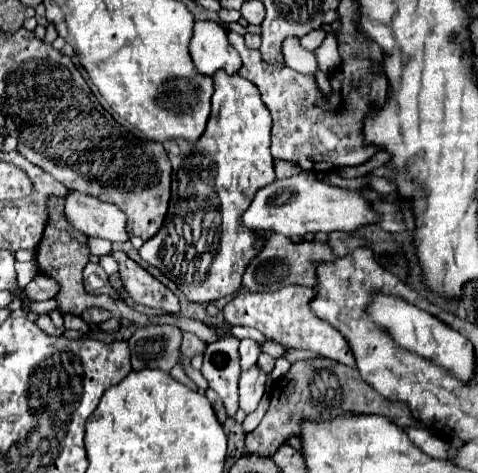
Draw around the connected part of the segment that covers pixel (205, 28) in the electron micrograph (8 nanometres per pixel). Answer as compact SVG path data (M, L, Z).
M196 22L190 42L190 56L198 72L212 76L218 70L236 74L240 70L240 54L228 42L228 30L220 22Z

